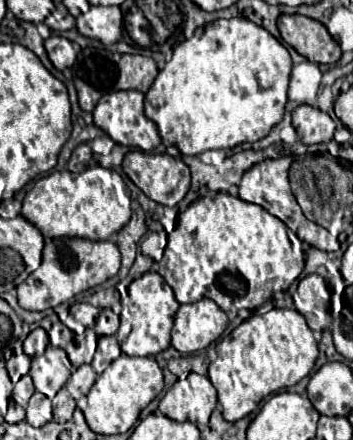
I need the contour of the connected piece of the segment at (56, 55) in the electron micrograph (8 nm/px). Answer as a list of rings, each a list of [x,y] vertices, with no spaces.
[[[51,35],[45,41],[45,49],[47,49],[47,55],[49,55],[53,67],[59,71],[63,71],[65,67],[71,67],[75,63],[75,49],[73,49],[71,41],[65,37]]]

